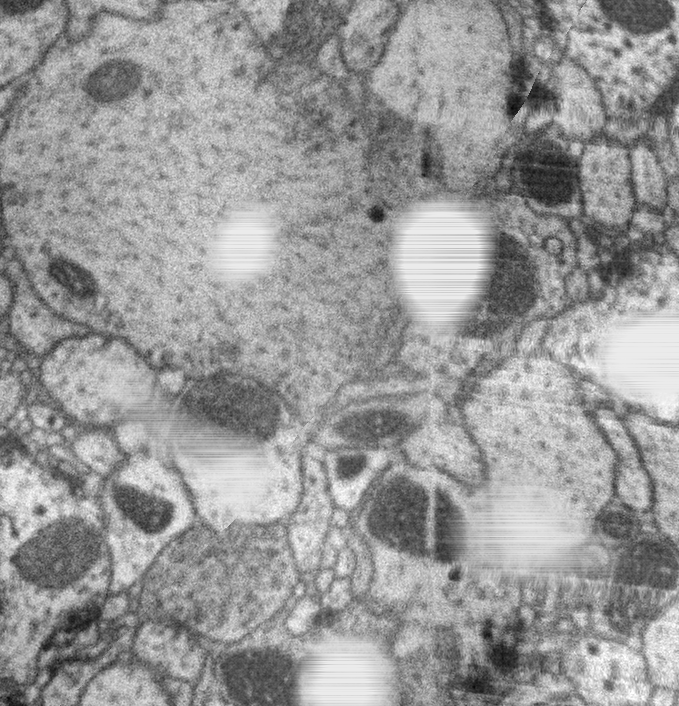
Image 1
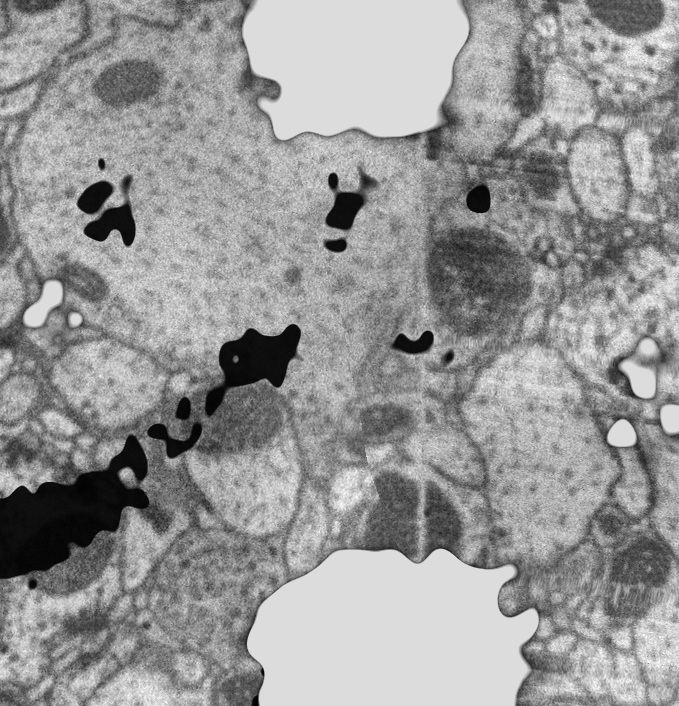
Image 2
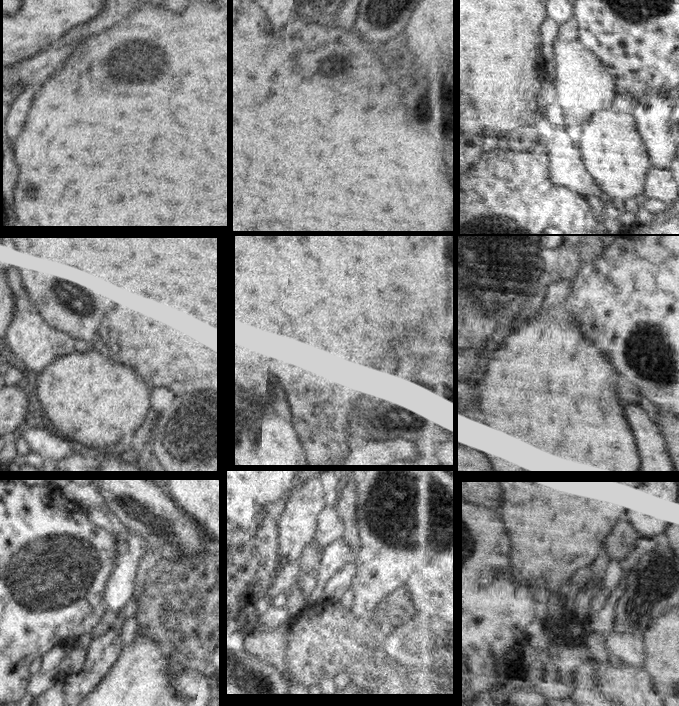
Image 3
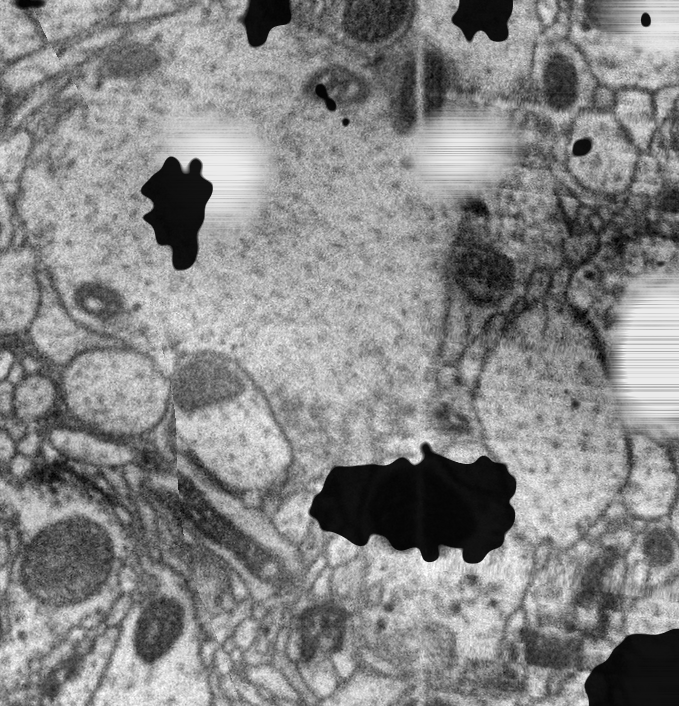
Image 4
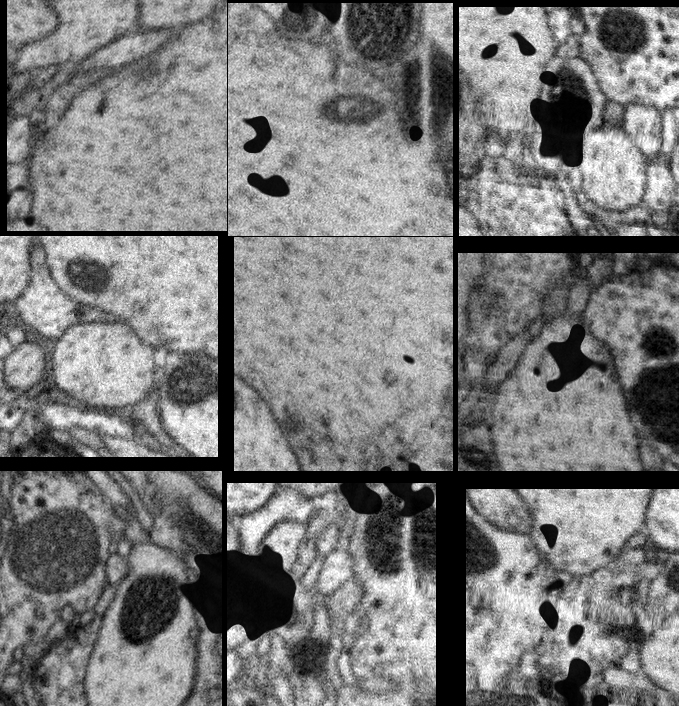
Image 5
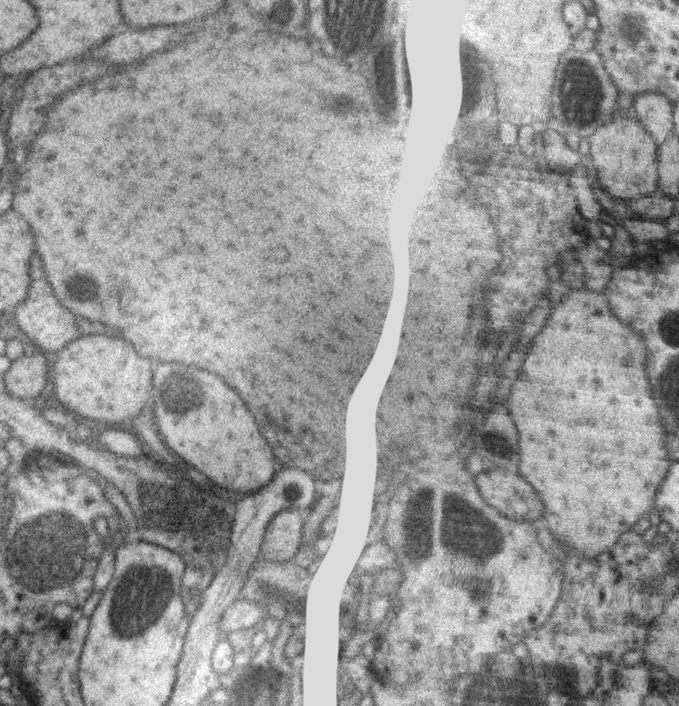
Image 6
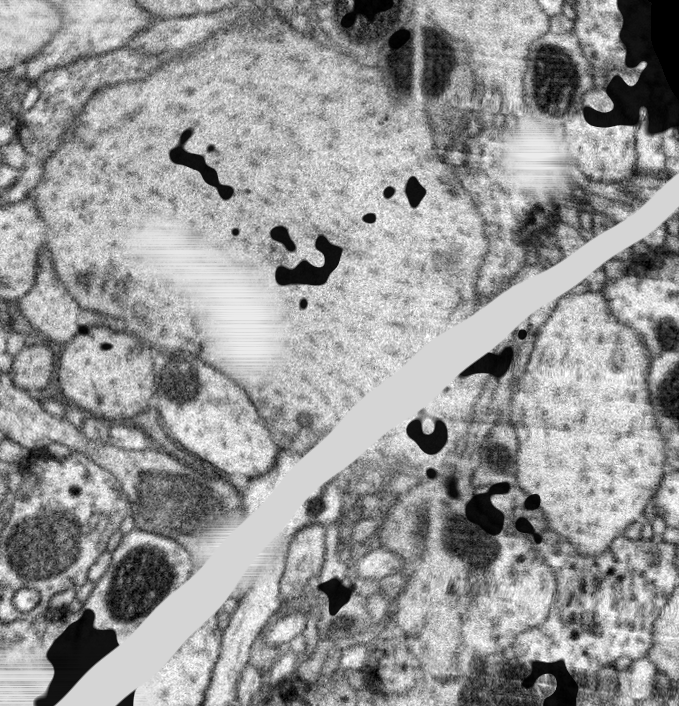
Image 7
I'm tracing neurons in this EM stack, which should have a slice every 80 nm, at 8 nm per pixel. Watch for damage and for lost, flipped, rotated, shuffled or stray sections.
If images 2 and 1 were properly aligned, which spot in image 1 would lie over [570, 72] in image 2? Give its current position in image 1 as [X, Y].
[578, 74]

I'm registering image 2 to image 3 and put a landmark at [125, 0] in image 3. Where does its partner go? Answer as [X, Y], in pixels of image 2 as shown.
[120, 23]

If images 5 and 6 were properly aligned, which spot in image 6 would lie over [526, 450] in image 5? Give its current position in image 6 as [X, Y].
[539, 436]

